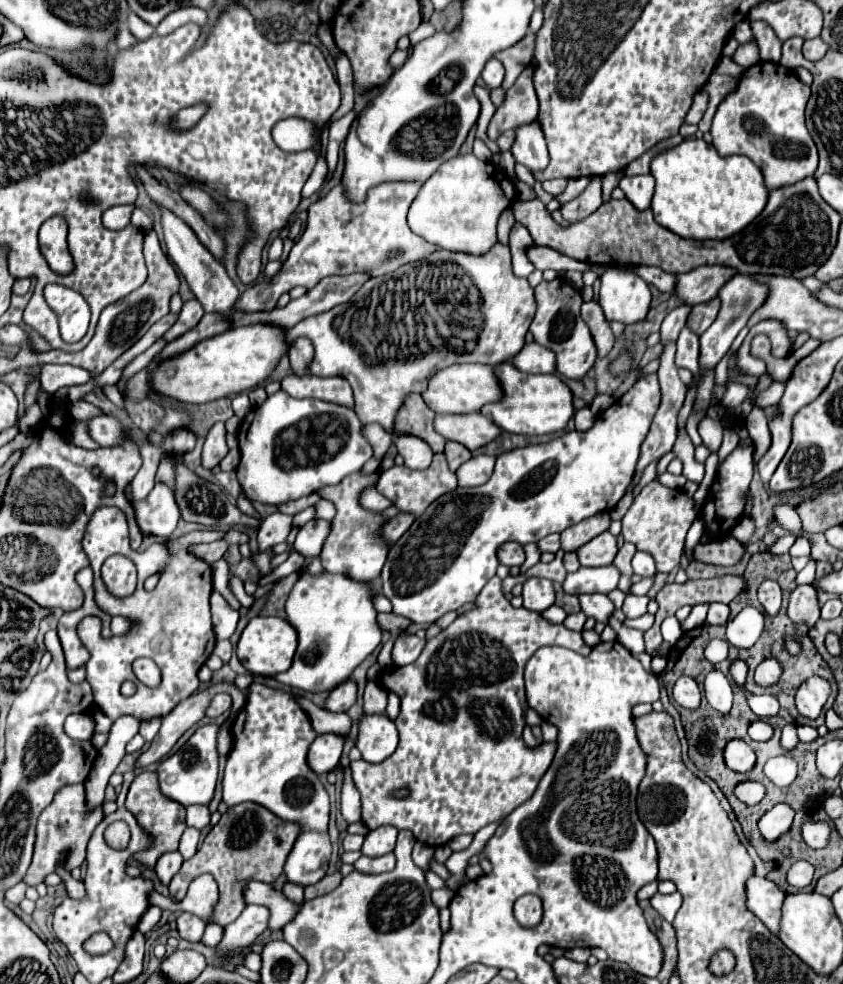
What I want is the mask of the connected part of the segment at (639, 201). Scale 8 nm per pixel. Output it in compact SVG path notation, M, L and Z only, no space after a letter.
M639 175L639 177L623 177L619 187L623 189L625 197L635 205L635 209L645 211L651 205L655 179L651 175Z

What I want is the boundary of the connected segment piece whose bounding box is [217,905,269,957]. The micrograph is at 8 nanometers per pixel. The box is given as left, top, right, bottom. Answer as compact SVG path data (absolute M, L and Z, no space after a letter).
M247 905L245 911L225 927L223 939L217 945L219 957L233 957L233 953L241 953L249 945L255 943L255 939L267 929L269 911L261 905Z

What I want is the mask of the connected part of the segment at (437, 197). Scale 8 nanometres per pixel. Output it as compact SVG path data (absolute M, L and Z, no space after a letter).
M473 153L457 155L451 161L443 163L421 187L419 195L415 197L409 209L409 227L413 233L423 237L425 241L447 249L447 251L461 251L469 255L483 255L497 243L497 219L501 211L505 211L515 199L515 185L513 181L493 163L477 159Z

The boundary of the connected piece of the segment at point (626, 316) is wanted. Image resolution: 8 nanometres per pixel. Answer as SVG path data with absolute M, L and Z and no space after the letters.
M609 267L601 275L599 305L609 321L621 321L625 325L643 321L649 303L649 285L639 275L619 267Z

